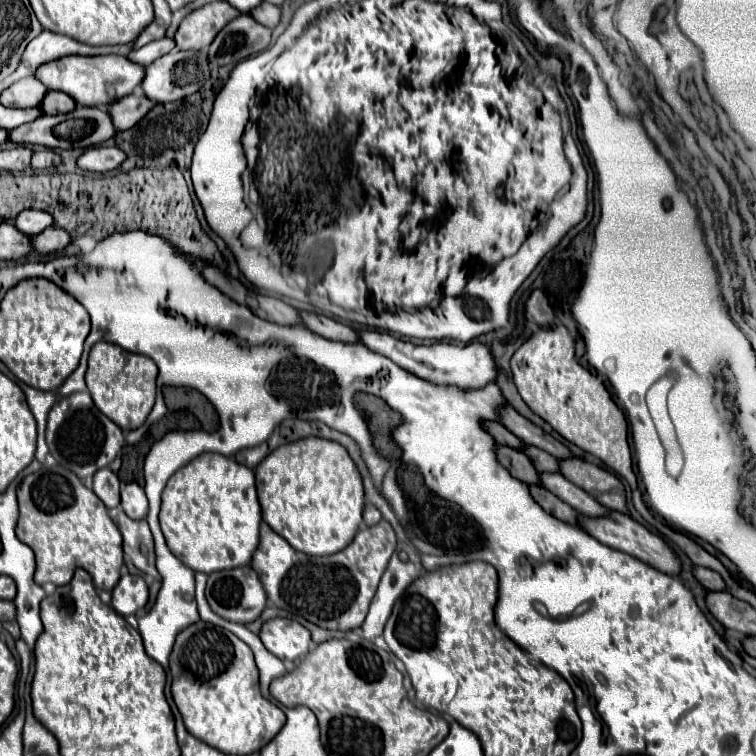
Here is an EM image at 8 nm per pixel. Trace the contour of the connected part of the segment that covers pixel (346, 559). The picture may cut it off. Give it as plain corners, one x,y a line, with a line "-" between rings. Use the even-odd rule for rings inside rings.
385,520
377,522
375,526
361,528
347,548
331,556
307,556
303,552
295,552
263,522
259,546
249,566
257,572
267,592
269,604
291,614
303,616
319,628
345,632
363,624
369,602
393,552
395,532

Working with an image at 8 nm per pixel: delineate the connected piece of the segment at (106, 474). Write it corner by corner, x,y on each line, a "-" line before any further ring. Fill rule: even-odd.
103,468
103,470
95,472
93,492
95,492
95,496
99,496
99,500
107,508
119,506
119,478
109,468

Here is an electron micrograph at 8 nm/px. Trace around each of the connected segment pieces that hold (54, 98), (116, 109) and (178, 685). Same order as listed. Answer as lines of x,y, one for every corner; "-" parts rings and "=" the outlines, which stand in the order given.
47,92
37,108
43,114
67,114
75,108
75,102
69,96
63,96
63,92
=
129,94
121,100
117,100
115,104
109,106
109,118
113,122
113,128
119,132
119,130
127,130
131,126
135,126
149,110
151,110
151,102
141,96
141,94
=
207,622
187,626
177,634
169,654
169,670
173,676
171,696
183,716
187,732
211,744
211,748
219,748
219,752
259,752
277,734
279,726
283,726
283,710
259,692
259,674
251,648
229,630

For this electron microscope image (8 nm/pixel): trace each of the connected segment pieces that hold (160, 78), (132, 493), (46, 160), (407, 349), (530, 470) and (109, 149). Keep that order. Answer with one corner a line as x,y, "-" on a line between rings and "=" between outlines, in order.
191,50
191,52
169,52
157,58
153,64
145,68
145,78
141,80
139,88
151,102
171,102
173,96
189,96
197,92
205,80
209,78
209,64
205,50
=
127,484
123,490
121,490
121,506
125,510
125,514
129,518
145,518
147,514
147,498
145,498
145,492
139,484
=
35,148
33,150
33,156
31,156
31,168
33,170
45,170
45,168
53,168
61,162
61,158
51,152
51,150
41,150
41,148
=
357,330
357,338
363,346
367,346
373,352
379,352
387,358
391,358
395,364
407,368
409,372
417,374
419,378
431,380
435,384
455,384
459,388
479,388
489,382
495,382
497,368
495,360
491,360
491,354
487,352
485,344
471,342
471,344
431,344
431,346
415,346
411,342
403,342
399,338
393,338
391,334
375,332
375,330
=
497,444
497,462
503,464
507,470
511,470
511,474
515,478
519,478
521,482
539,484
537,470
533,468
533,464
529,462
529,458
523,452
519,452
515,448
509,448
509,446
=
93,146
77,158
77,166
87,172
109,172
121,166
123,160
125,156
117,146

